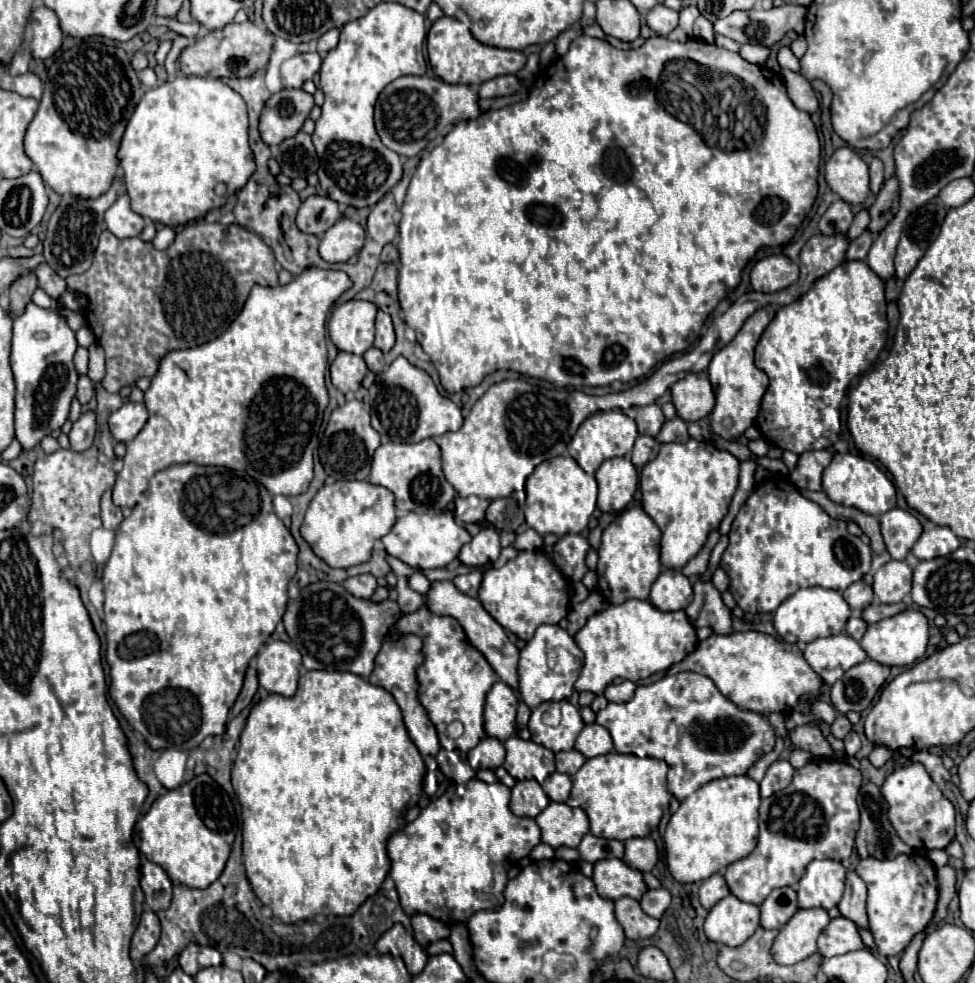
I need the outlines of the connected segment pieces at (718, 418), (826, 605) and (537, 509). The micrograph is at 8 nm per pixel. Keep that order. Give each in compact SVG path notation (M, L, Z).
M766 305L752 313L752 317L746 319L746 323L740 327L736 337L726 343L718 353L714 353L710 365L708 365L708 375L710 381L716 387L716 405L712 413L708 415L710 419L710 431L726 441L736 441L738 437L744 435L744 431L754 423L758 411L760 411L760 401L762 395L768 389L768 375L754 365L754 347L766 329L766 325L774 317L774 307Z
M806 587L798 589L794 595L790 595L774 613L774 627L778 635L788 643L808 643L818 637L830 637L844 631L844 625L850 617L850 607L844 601L844 597L834 589L824 587Z
M568 455L542 461L526 479L526 523L540 535L554 533L558 537L568 533L582 533L588 527L590 515L596 509L596 479L588 475Z

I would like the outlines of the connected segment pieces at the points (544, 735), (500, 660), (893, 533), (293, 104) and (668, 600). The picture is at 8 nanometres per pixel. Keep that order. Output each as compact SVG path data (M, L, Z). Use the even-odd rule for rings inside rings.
M568 701L542 703L540 707L532 709L528 723L532 741L552 749L554 753L572 749L582 727L584 721L578 707Z
M432 581L430 589L428 589L428 593L424 597L426 597L426 607L434 615L440 615L440 617L450 615L450 617L454 617L462 625L462 629L464 629L466 637L472 641L472 645L486 657L486 661L496 671L496 675L504 683L508 683L512 689L518 691L518 657L520 657L520 651L516 649L514 643L510 643L510 639L506 637L502 625L482 607L482 603L478 599L474 599L474 597L468 597L468 595L460 593L454 587L452 581Z
M896 507L880 517L880 525L886 549L892 559L906 559L912 545L922 533L922 525L918 523L918 519L912 513Z
M282 89L264 107L260 133L266 145L278 145L294 137L314 107L314 97L302 89Z
M666 569L652 585L650 601L664 611L686 609L692 601L692 581L680 569Z

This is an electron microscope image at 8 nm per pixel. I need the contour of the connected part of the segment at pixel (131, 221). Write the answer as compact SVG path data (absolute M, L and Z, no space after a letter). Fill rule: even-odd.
M126 193L118 195L116 203L104 215L106 227L120 239L124 237L138 237L144 229L144 217L134 213L130 207L130 197Z

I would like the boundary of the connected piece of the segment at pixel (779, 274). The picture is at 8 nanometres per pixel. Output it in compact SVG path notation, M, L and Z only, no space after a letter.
M770 255L760 259L750 271L750 285L754 291L774 293L798 279L798 265L786 255Z

